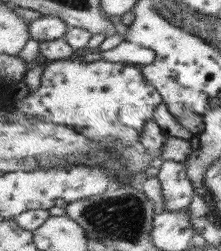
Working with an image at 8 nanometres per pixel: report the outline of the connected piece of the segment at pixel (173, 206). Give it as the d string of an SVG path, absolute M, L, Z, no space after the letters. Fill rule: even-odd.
M167 161L158 177L163 185L164 212L187 212L195 194L186 165Z

